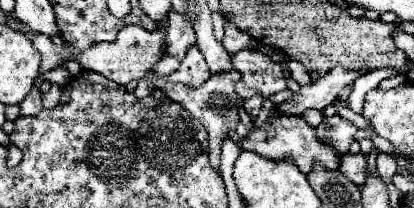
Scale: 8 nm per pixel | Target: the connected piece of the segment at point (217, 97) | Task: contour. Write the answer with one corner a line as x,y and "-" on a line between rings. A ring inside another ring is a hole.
229,70
223,76
211,76
203,86
199,88
187,88
183,84
173,84
163,76
157,76
155,72
145,74
147,80
151,80
167,98
171,98
173,102
183,104
183,108
187,108
197,120
203,122
203,126
209,132
209,160
211,166
219,170
219,154
221,154
221,144
223,138
229,134
229,128
237,126
237,94
235,94
235,82
239,80
239,72

